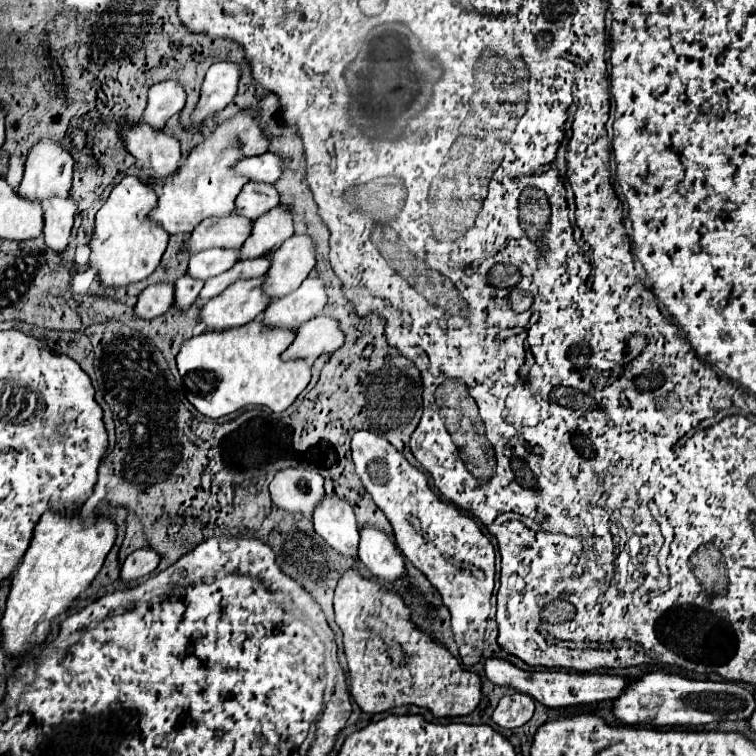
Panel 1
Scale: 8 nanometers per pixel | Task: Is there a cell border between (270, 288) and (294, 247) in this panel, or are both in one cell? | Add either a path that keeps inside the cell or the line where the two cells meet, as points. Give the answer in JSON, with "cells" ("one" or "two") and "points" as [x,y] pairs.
{"cells":"one","points":[[295,272]]}

